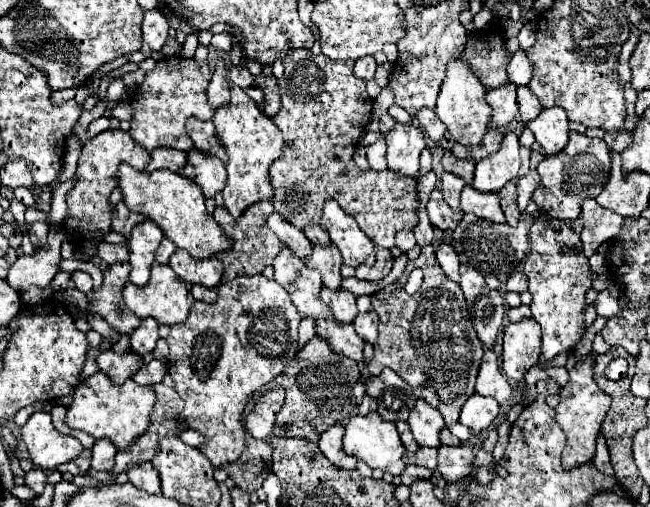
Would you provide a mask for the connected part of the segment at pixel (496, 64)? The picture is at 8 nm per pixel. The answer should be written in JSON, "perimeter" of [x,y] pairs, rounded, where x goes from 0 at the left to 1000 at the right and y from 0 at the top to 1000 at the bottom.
{"perimeter":[[[755,39],[737,67],[722,71],[715,99],[709,103],[709,118],[722,122],[725,138],[749,174],[780,162],[780,126],[789,107],[780,99],[774,51],[774,39]]]}

